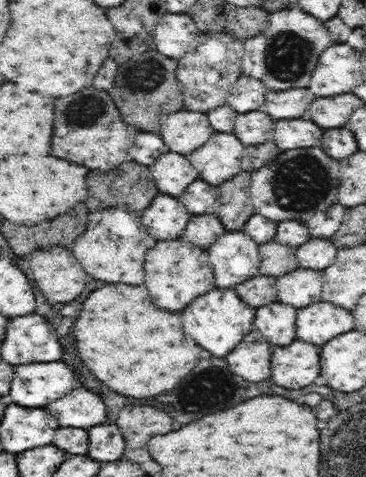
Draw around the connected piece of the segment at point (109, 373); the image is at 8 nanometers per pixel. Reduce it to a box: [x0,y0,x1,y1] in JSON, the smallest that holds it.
[74,283,202,399]

